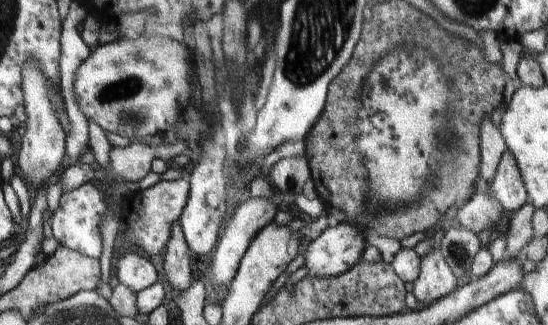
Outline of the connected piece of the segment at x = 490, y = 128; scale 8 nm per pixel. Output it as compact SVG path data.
M491 118L484 119L480 126L480 171L479 175L489 184L496 175L499 161L508 149L501 131L496 128Z

